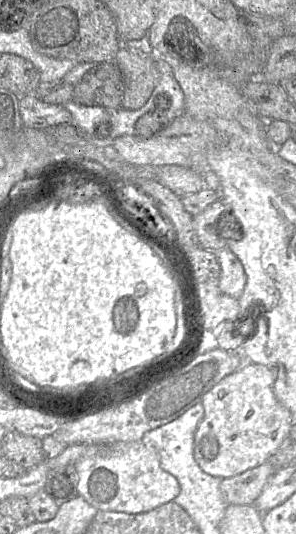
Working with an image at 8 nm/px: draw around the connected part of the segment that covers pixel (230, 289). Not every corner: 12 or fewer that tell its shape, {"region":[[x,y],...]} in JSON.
{"region":[[227,247],[216,253],[218,287],[239,299],[246,285],[243,265]]}

